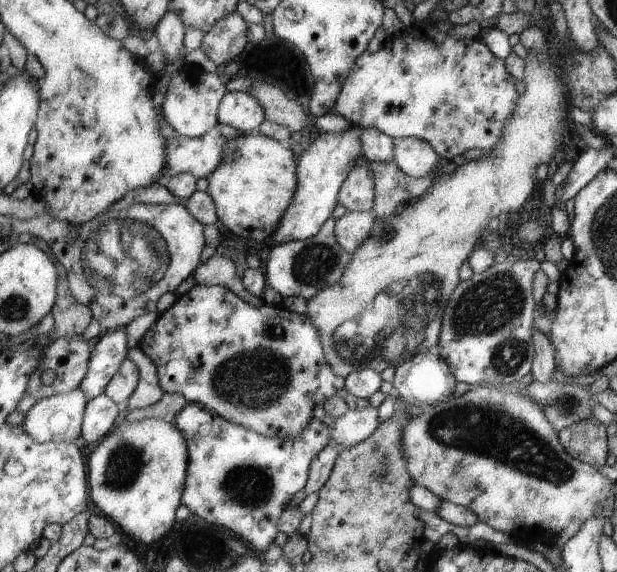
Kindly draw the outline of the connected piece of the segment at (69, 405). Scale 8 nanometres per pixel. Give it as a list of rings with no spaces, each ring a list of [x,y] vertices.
[[[81,387],[68,392],[66,395],[58,394],[37,401],[24,414],[24,420],[20,427],[25,431],[25,434],[28,434],[38,443],[46,443],[47,441],[55,441],[56,443],[75,441],[83,433],[83,420],[88,402],[88,395],[84,393]]]

